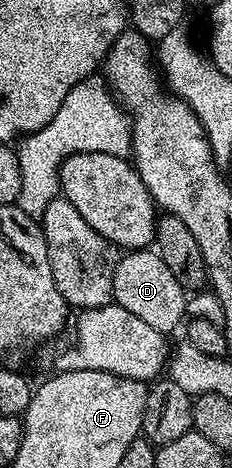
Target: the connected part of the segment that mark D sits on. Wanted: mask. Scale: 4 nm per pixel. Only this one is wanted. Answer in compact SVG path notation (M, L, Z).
M126 250L118 258L113 282L113 302L127 309L127 313L135 313L135 317L151 325L151 329L170 333L177 326L180 328L187 315L186 298L187 288L178 281L175 273L171 273L171 269L167 269L167 265L163 265L163 257L159 257L156 250Z

